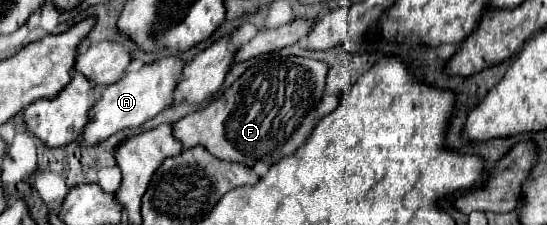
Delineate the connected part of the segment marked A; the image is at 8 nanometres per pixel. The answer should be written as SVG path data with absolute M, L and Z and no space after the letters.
M164 57L150 65L142 65L138 71L126 73L114 85L100 89L98 101L92 105L88 113L88 123L84 125L80 141L84 145L98 145L100 141L108 139L110 135L118 131L140 127L148 119L156 117L160 111L164 111L172 103L174 87L182 75L182 67L184 67L184 61L180 61L178 57Z

